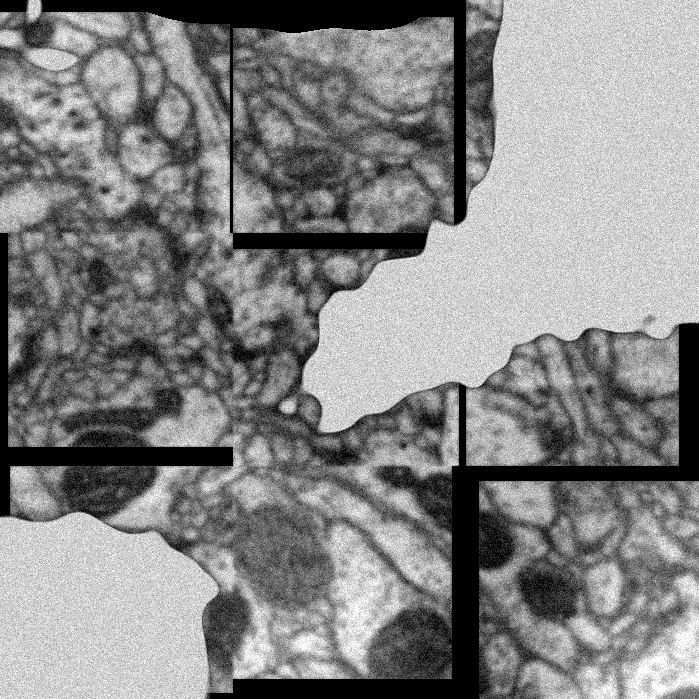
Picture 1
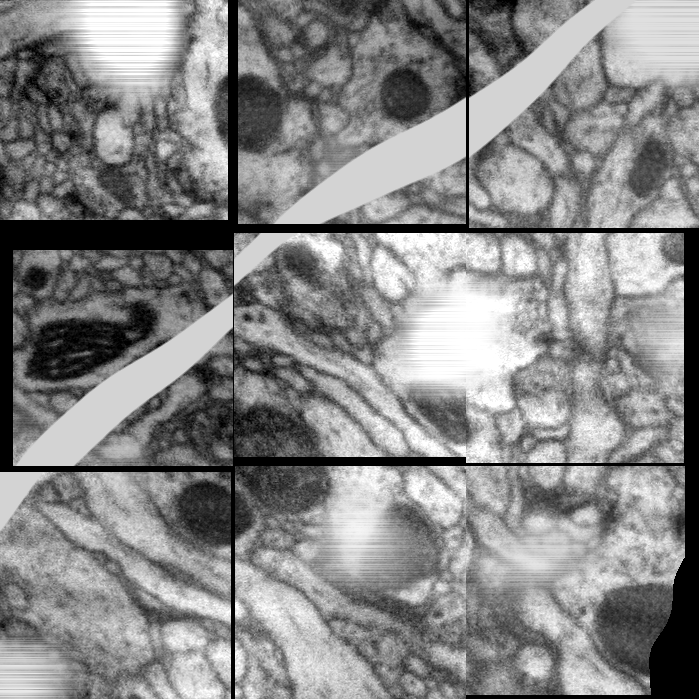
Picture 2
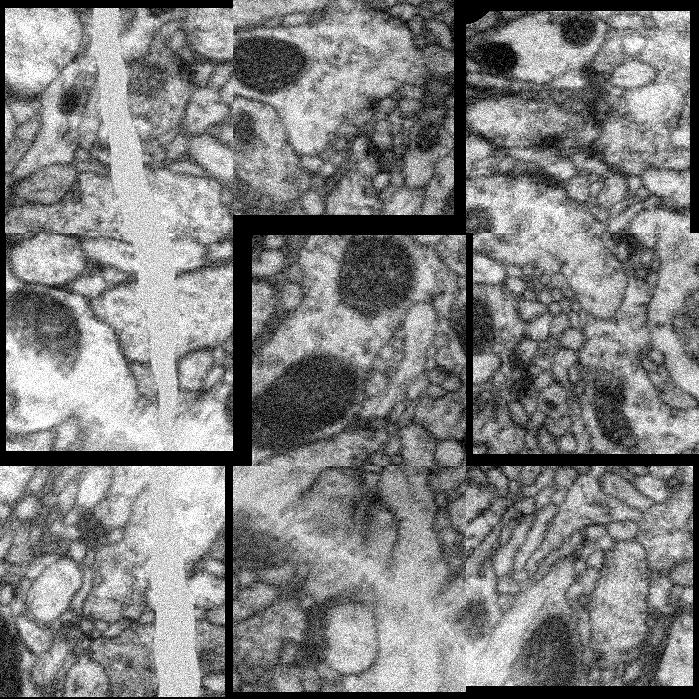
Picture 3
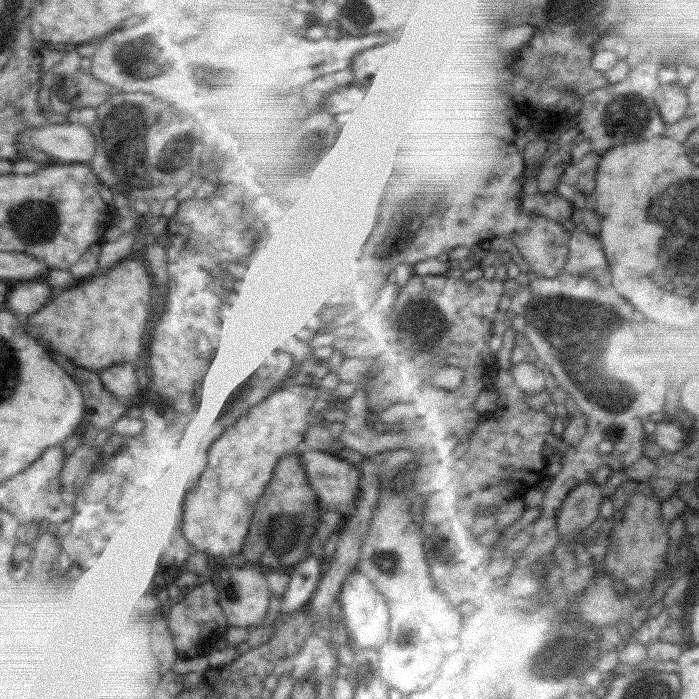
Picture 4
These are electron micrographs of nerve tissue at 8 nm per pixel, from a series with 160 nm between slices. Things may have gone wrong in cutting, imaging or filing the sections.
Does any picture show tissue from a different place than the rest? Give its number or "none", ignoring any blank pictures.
none

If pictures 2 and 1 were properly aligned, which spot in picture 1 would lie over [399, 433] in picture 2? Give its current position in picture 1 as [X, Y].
[400, 521]

